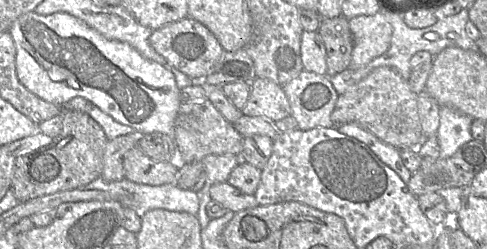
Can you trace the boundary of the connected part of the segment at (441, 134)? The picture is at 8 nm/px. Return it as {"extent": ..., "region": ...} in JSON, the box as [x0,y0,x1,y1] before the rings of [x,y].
{"extent":[437,106,471,158],"region":[[[440,106],[437,140],[439,158],[449,158],[465,143],[471,141],[470,116],[459,113],[447,106]]]}

